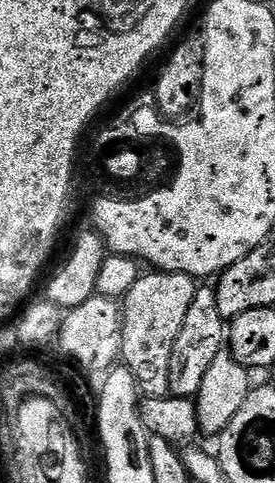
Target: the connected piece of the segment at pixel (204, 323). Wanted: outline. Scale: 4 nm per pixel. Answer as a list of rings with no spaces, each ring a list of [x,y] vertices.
[[[203,283],[196,288],[193,304],[185,314],[185,324],[181,326],[181,335],[177,335],[177,343],[173,343],[173,359],[169,363],[170,396],[195,398],[201,387],[201,379],[205,379],[205,371],[225,349],[225,319],[221,311],[217,311],[217,295],[210,284]]]

